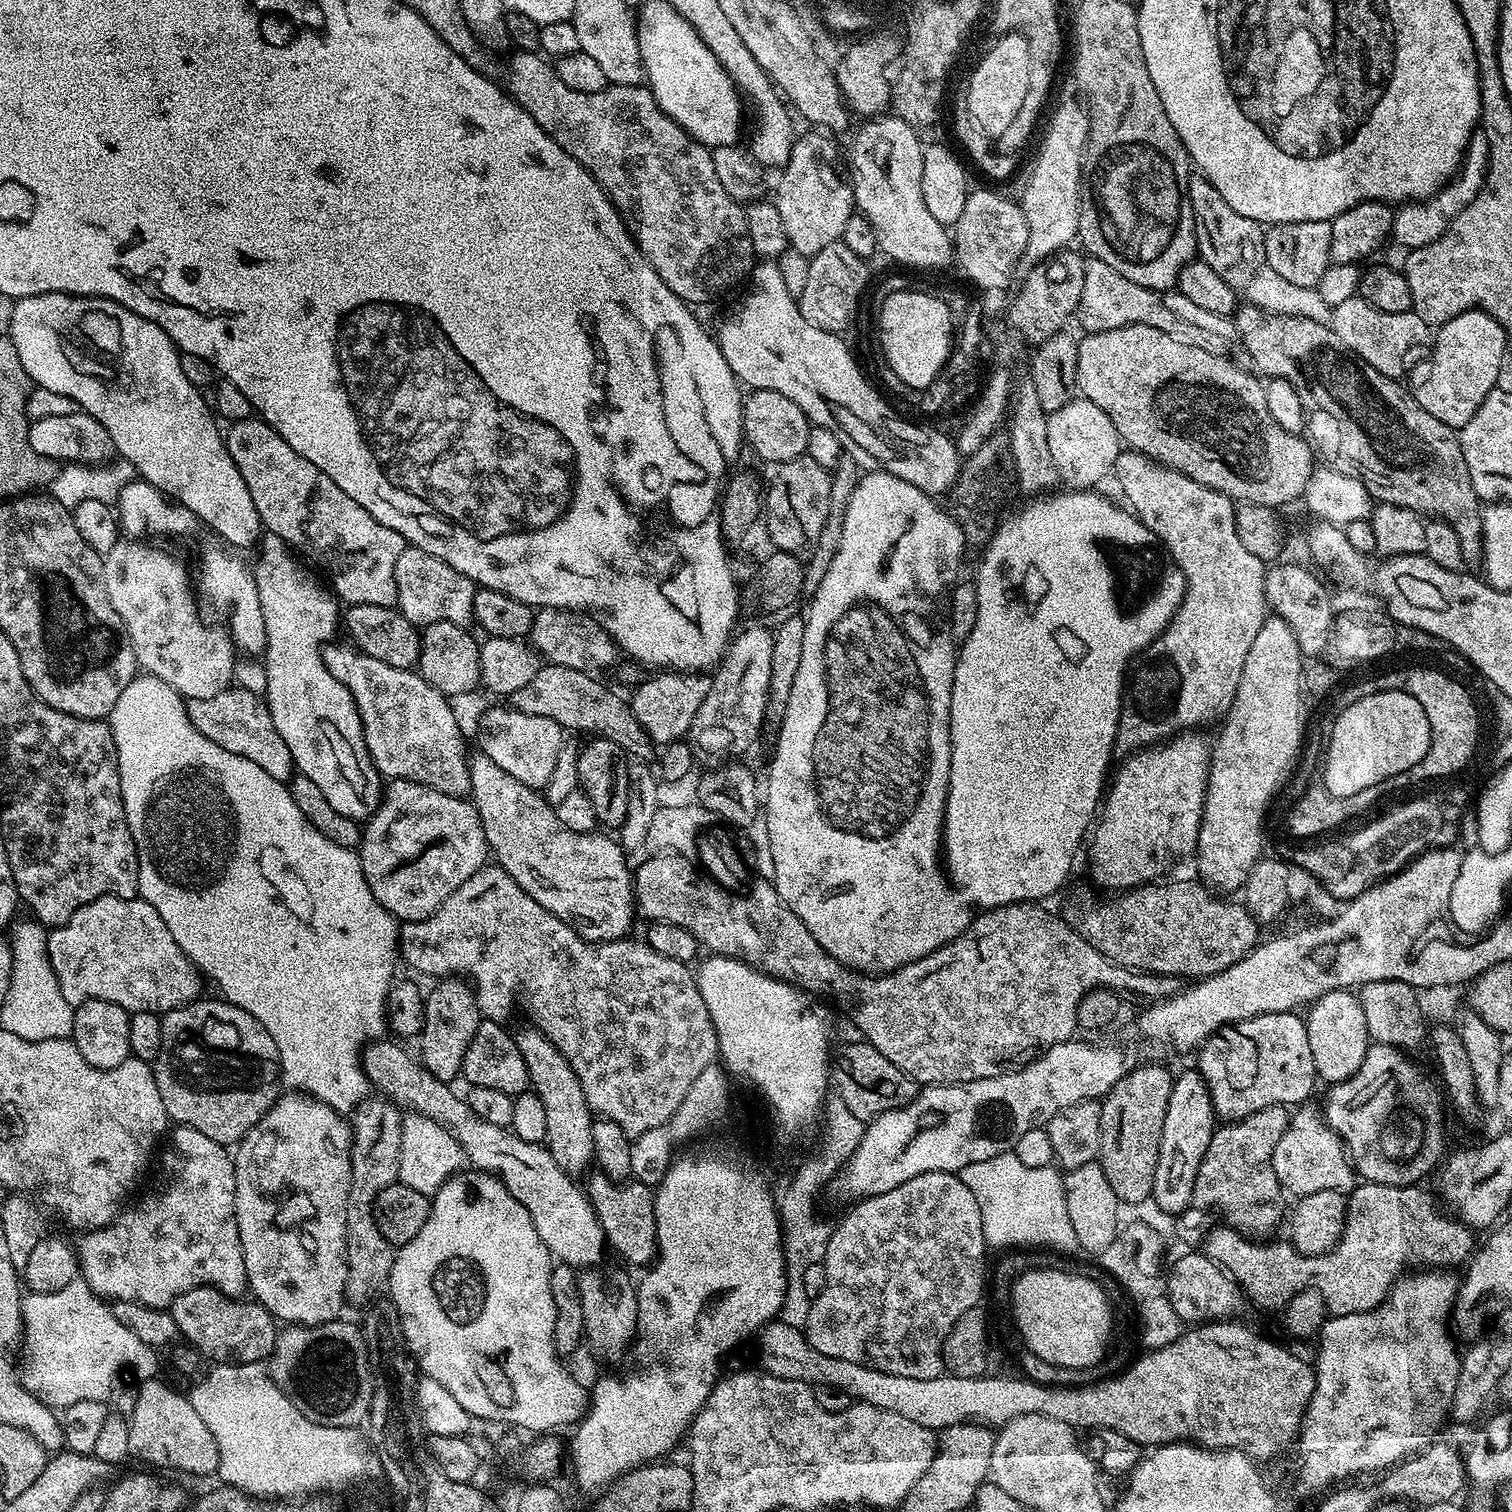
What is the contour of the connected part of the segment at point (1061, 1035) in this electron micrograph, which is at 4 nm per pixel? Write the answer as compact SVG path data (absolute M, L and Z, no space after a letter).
M652 854L647 858L649 860L642 861L640 865L635 865L634 868L636 911L641 917L645 916L648 920L665 920L666 923L673 924L676 928L685 928L702 947L709 948L707 950L709 953L741 960L744 964L756 968L767 976L775 976L778 980L795 982L798 988L809 994L814 996L815 994L818 996L833 996L834 999L841 1000L844 1004L856 1004L856 1028L864 1035L861 1037L863 1037L867 1044L874 1046L874 1050L878 1050L878 1054L890 1058L890 1062L894 1062L894 1066L898 1066L898 1070L905 1072L909 1080L915 1080L917 1085L920 1086L927 1086L929 1084L965 1084L966 1082L981 1080L982 1078L1004 1076L1008 1072L1017 1072L1020 1068L1026 1067L1027 1064L1034 1063L1039 1056L1043 1056L1045 1052L1048 1052L1054 1046L1064 1044L1077 1035L1076 1015L1078 1014L1078 1006L1082 1002L1084 995L1088 992L1093 992L1095 988L1107 988L1125 1001L1148 1000L1144 1002L1159 1002L1176 996L1184 986L1181 977L1155 976L1152 972L1138 972L1135 968L1123 968L1120 964L1115 964L1113 960L1107 960L1101 952L1094 950L1094 946L1090 946L1090 942L1086 942L1086 938L1082 938L1076 933L1075 928L1068 923L1067 919L1060 917L1059 920L1054 913L1047 912L1044 906L1036 902L1007 904L1001 908L990 908L981 911L979 913L980 917L977 920L975 917L969 923L964 933L954 937L950 943L943 944L941 948L934 950L930 955L905 964L904 967L898 968L894 972L876 974L869 978L867 975L848 968L844 964L839 964L831 954L826 950L822 950L822 946L814 938L814 934L810 934L810 930L806 930L802 918L798 918L798 914L794 914L794 910L790 910L790 906L786 906L786 902L782 902L776 885L771 879L753 879L747 891L743 894L737 894L735 892L727 892L715 880L701 874L698 871L697 865L689 857L675 854Z

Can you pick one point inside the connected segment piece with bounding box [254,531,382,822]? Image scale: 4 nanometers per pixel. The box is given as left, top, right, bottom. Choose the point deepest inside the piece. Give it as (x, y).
(316, 715)

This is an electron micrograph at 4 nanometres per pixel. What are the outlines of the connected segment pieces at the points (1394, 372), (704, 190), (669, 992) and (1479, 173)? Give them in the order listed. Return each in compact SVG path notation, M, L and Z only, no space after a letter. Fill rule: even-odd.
M1359 295L1346 298L1342 306L1333 308L1330 327L1334 334L1338 334L1338 338L1342 338L1345 348L1352 355L1363 360L1365 364L1374 366L1374 370L1393 378L1403 377L1404 359L1415 348L1420 348L1423 344L1431 345L1434 340L1433 329L1426 322L1422 322L1422 318L1418 318L1415 312L1383 312L1361 300Z
M516 50L511 54L513 56L504 64L504 80L502 79L504 91L523 108L526 114L530 114L530 118L534 118L534 122L538 122L538 126L542 126L542 130L546 130L546 134L550 134L550 138L554 138L554 142L558 142L558 146L562 146L562 150L566 150L566 154L570 154L570 158L577 160L600 183L612 205L620 211L620 217L624 219L628 232L636 240L636 245L640 247L642 254L650 262L650 266L654 266L654 270L660 275L662 282L666 282L666 286L670 286L670 290L674 290L674 294L678 294L680 300L689 306L708 304L715 296L730 291L735 284L742 283L741 285L743 285L751 277L757 255L754 246L750 246L750 230L746 230L745 205L731 197L719 182L712 161L712 149L695 140L689 132L682 130L682 126L678 126L678 122L674 122L674 118L667 116L660 109L658 102L647 86L609 84L600 92L582 94L582 90L574 90L570 86L566 86L566 82L562 82L562 78L558 78L555 67L539 51L522 52Z
M485 866L470 878L466 878L466 882L462 882L462 886L458 886L458 890L454 890L454 894L450 894L450 898L446 898L446 902L442 902L442 906L434 910L434 914L424 920L410 920L399 925L398 956L403 963L405 960L414 971L421 972L424 976L470 978L480 1007L480 1015L490 1020L507 1021L507 1016L516 1008L516 999L524 996L524 1004L529 1008L528 1016L532 1019L529 1021L542 1034L546 1034L546 1038L550 1038L550 1042L558 1046L566 1062L570 1062L574 1074L578 1074L578 1082L582 1082L582 1094L586 1094L586 1102L592 1107L593 1113L610 1122L618 1122L618 1126L626 1130L628 1137L635 1138L646 1134L646 1130L662 1126L672 1117L674 1110L682 1106L686 1090L694 1086L694 1078L698 1078L698 1074L702 1074L702 1070L706 1070L706 1066L710 1066L717 1059L718 1049L716 1031L710 1022L710 1010L706 1010L706 1002L702 1002L702 994L696 985L693 969L688 969L682 961L675 960L672 956L663 956L658 949L651 948L640 940L632 939L607 942L584 940L569 924L543 909L526 890L518 886L518 882L506 870L499 866Z
M1482 130L1473 132L1468 143L1468 150L1464 154L1456 175L1444 187L1436 191L1434 196L1428 197L1427 200L1404 202L1395 209L1392 218L1391 239L1397 240L1400 243L1397 245L1401 249L1411 250L1442 238L1442 234L1448 229L1450 222L1454 222L1454 218L1458 218L1458 214L1462 210L1466 210L1466 206L1470 206L1470 202L1474 202L1478 190L1482 190L1484 179L1488 173L1489 158L1490 146L1486 142L1486 134Z

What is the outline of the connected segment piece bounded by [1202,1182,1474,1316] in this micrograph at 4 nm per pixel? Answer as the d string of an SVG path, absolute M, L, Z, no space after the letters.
M1357 1183L1356 1187L1347 1193L1348 1209L1344 1219L1344 1233L1331 1252L1303 1256L1290 1242L1257 1242L1255 1239L1241 1236L1227 1226L1219 1226L1220 1228L1214 1229L1213 1232L1211 1229L1207 1233L1202 1252L1228 1272L1236 1280L1245 1297L1251 1303L1253 1300L1260 1308L1284 1310L1296 1294L1304 1288L1313 1288L1321 1294L1327 1311L1332 1316L1369 1312L1388 1299L1388 1293L1392 1291L1396 1281L1405 1275L1406 1270L1448 1270L1456 1266L1452 1264L1463 1265L1473 1251L1473 1229L1445 1211L1435 1195L1432 1197L1422 1189L1420 1186L1399 1188L1385 1184Z

